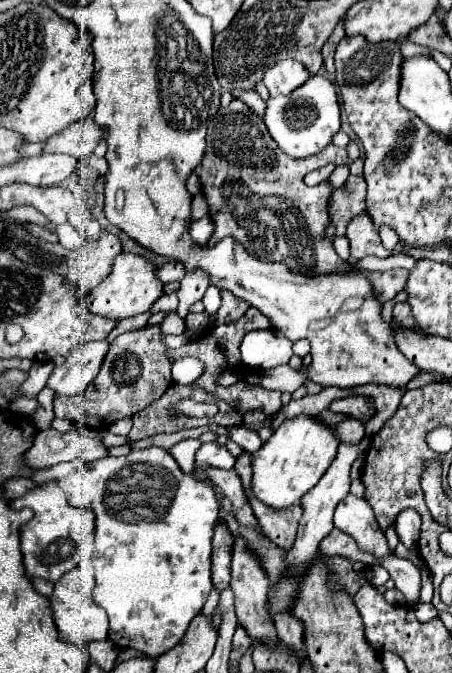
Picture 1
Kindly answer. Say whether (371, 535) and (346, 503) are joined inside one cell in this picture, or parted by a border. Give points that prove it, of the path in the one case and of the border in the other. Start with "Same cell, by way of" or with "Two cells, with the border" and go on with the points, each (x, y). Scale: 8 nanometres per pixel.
Same cell, by way of (359, 532)

